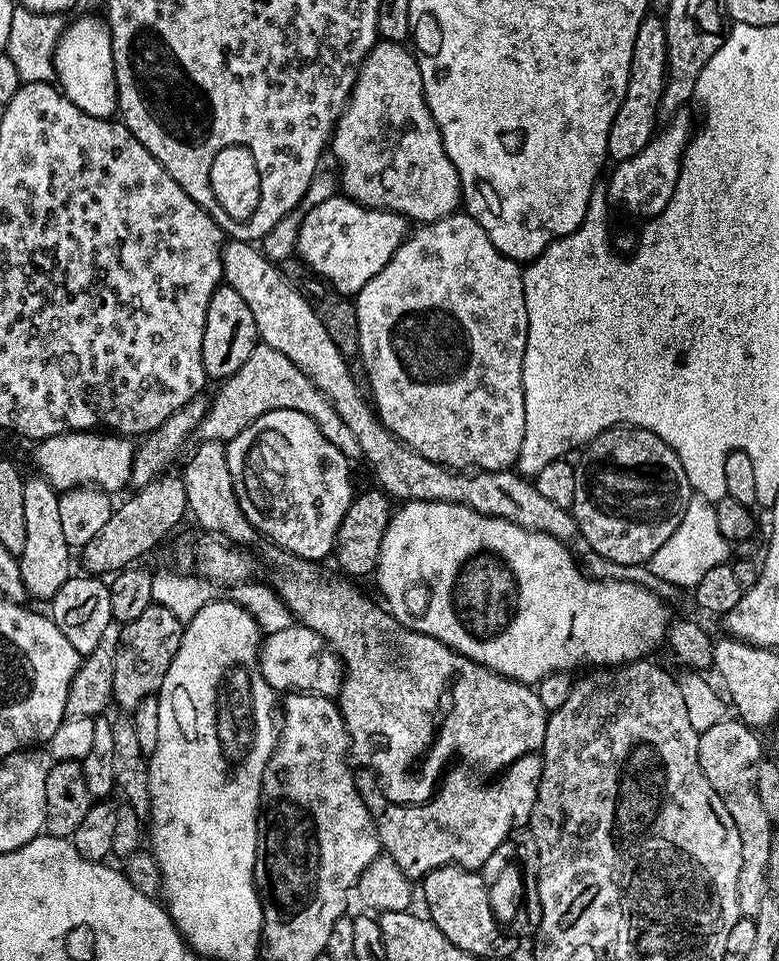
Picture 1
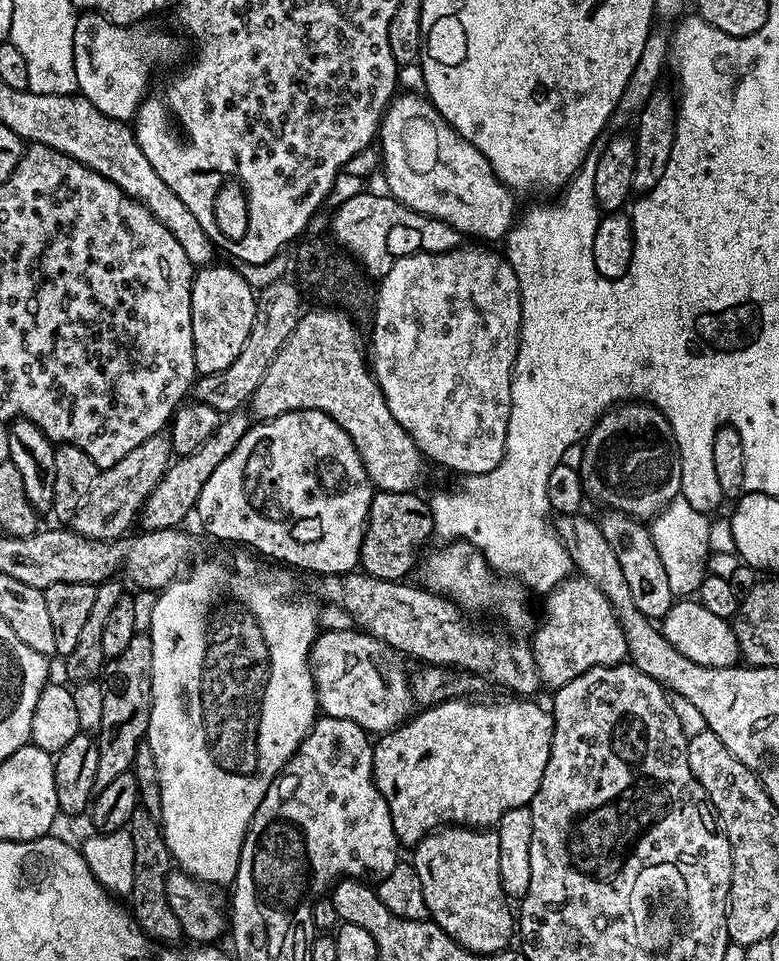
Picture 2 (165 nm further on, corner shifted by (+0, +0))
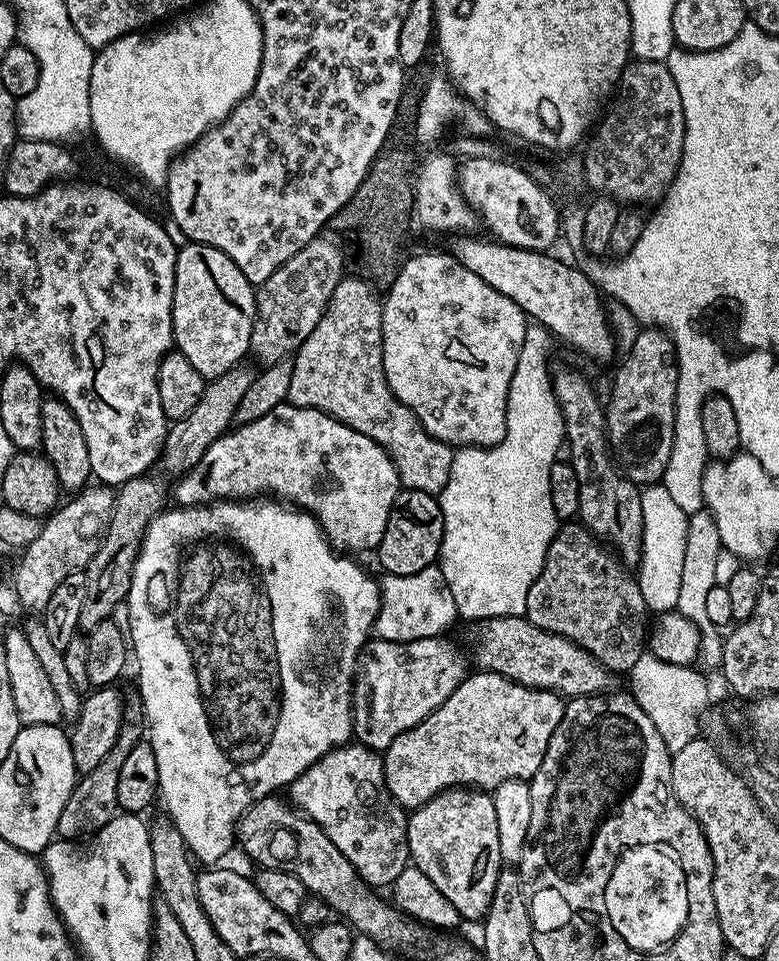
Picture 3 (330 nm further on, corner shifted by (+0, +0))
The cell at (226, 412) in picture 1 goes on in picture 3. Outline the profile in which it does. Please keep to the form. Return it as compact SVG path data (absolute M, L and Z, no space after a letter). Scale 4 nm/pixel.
M345 278L338 282L318 326L310 330L310 338L306 338L306 342L302 342L302 346L291 357L294 378L290 378L287 403L296 408L317 408L327 416L333 416L346 426L358 430L358 434L366 434L366 438L378 442L378 446L386 450L390 462L394 462L394 470L398 470L398 478L403 487L439 497L440 491L446 486L446 478L450 478L454 448L428 433L422 422L418 422L416 415L388 389L382 354L383 313L381 297L367 280Z

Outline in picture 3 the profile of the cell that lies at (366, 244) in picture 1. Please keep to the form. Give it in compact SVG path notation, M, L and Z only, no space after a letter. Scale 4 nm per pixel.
M464 234L450 247L450 255L462 262L466 270L474 270L486 286L494 286L498 294L506 294L529 321L547 328L553 337L565 340L584 356L604 364L616 352L616 340L600 301L601 289L567 259L559 260L551 251L535 252L502 244L495 238L483 240L480 234Z

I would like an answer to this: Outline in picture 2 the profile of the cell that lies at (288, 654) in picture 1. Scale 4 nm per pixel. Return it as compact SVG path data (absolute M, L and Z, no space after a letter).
M352 628L321 631L312 643L312 652L308 655L308 665L312 668L312 677L316 683L316 702L319 711L325 716L346 718L362 726L369 734L383 734L400 727L409 719L414 708L410 676L407 671L404 673L403 662L405 663L401 653L395 652L389 644L369 636L366 632Z

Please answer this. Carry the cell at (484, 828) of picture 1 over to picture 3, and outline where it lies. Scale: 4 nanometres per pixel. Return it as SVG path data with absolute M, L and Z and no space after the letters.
M476 670L465 675L454 694L450 694L438 710L410 730L398 734L398 738L394 738L394 742L384 749L384 781L389 794L401 808L415 810L448 788L467 786L491 790L502 786L502 782L531 781L538 766L542 766L542 758L546 758L550 734L554 734L558 722L562 722L564 705L565 701L557 693L527 688L496 672Z

